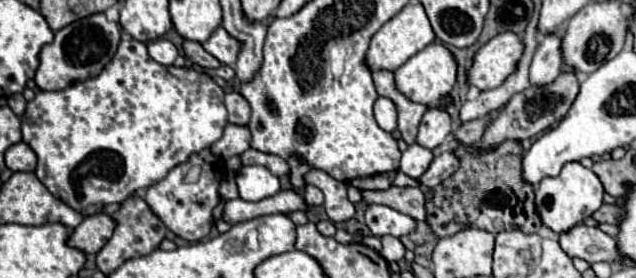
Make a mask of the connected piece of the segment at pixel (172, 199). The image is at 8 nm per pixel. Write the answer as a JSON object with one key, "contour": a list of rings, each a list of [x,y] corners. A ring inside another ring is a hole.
{"contour":[[[202,150],[200,154],[192,154],[192,158],[188,158],[188,162],[182,162],[180,166],[176,166],[176,170],[170,170],[166,178],[156,182],[156,186],[148,186],[144,200],[148,202],[152,212],[166,224],[168,230],[172,230],[176,236],[180,236],[188,242],[198,242],[208,236],[208,232],[214,224],[212,210],[220,202],[218,184],[222,180],[222,174],[224,174],[222,162],[210,150]],[[192,166],[200,168],[200,176],[196,182],[188,184],[184,178]]]}

